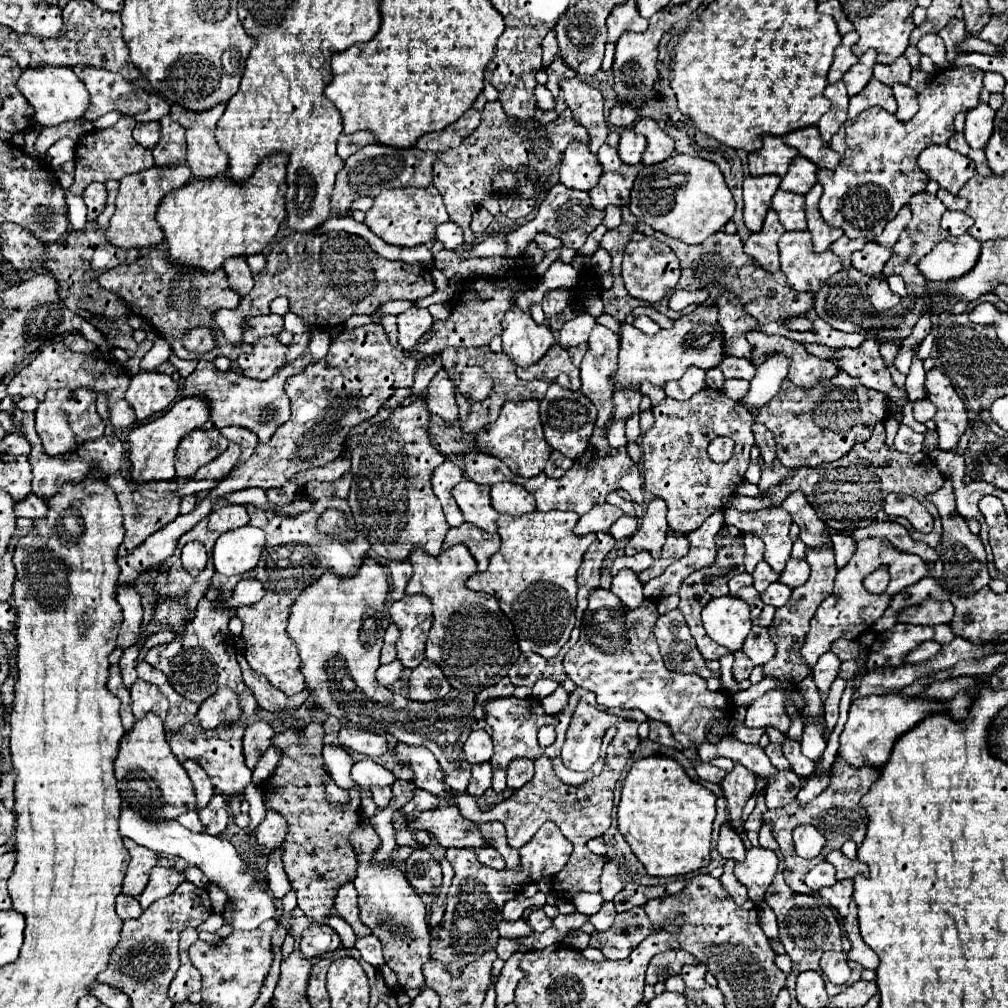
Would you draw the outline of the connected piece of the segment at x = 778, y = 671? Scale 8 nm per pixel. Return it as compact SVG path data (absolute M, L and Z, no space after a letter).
M828 545L828 549L808 549L806 551L806 561L812 569L810 573L810 579L802 585L802 587L796 587L792 591L792 597L790 601L776 609L776 615L774 615L774 621L772 625L768 627L770 631L770 637L772 641L776 643L776 657L770 659L766 665L764 665L764 675L770 675L770 677L778 677L778 679L786 679L786 681L800 681L804 679L810 671L808 667L804 665L804 661L800 661L800 645L804 641L804 635L808 633L808 623L810 623L810 617L816 613L818 605L832 593L832 585L834 585L834 577L836 577L836 571L838 567L834 565L834 553L832 553L832 545Z

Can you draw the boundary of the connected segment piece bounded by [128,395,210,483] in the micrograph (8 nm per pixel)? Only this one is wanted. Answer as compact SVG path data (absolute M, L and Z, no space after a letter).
M192 395L178 399L172 409L162 413L158 419L136 425L128 435L128 459L132 463L130 477L136 483L146 481L168 481L174 479L174 455L178 449L178 443L186 433L192 433L194 429L200 429L210 419L210 405L204 397Z

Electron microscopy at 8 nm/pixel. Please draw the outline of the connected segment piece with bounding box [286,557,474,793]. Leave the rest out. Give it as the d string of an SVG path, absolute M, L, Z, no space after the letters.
M366 557L354 577L324 573L294 601L288 619L288 637L300 653L300 671L310 689L310 705L348 719L362 729L378 729L394 735L406 745L424 745L438 759L446 783L460 793L469 785L472 765L464 761L462 745L474 723L474 693L450 693L444 699L418 703L404 699L404 709L394 709L394 691L376 681L384 631L390 625L386 609L386 569L380 561Z

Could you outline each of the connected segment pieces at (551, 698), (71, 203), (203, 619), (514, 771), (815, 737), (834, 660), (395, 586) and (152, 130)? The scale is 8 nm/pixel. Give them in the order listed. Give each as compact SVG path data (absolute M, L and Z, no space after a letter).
M558 685L556 691L550 693L548 697L544 697L540 703L542 703L542 707L544 707L546 713L558 713L558 711L562 711L562 709L566 707L566 703L568 703L568 691L566 691L562 685Z
M66 191L66 203L68 203L68 221L70 221L70 227L74 231L84 229L84 225L86 225L86 205L84 205L82 197L76 197L70 191Z
M206 597L200 599L194 619L188 621L188 625L186 625L184 637L176 637L176 639L170 641L170 643L152 647L152 649L146 653L146 661L148 661L152 667L160 669L160 671L168 677L168 683L170 683L184 699L190 699L190 701L194 701L194 703L198 703L198 705L204 703L212 693L216 693L216 689L222 689L222 687L232 689L239 697L244 715L246 715L248 719L254 719L254 717L258 715L258 705L256 705L256 699L253 693L242 679L240 665L238 665L238 661L236 661L234 643L232 643L232 633L228 631L228 619L230 619L230 615L228 615L228 613L216 613L216 611L214 611L214 603L210 603Z
M514 759L508 765L508 787L520 789L534 777L534 761L532 759Z
M818 725L804 727L804 735L802 735L800 743L802 743L802 753L812 761L818 761L826 749L826 741L824 741L822 729Z
M828 651L828 653L824 653L824 657L820 657L816 667L812 669L812 675L816 679L820 693L822 693L822 699L826 699L826 691L838 675L838 667L840 667L840 659L832 651Z
M386 561L386 569L390 573L390 583L392 583L392 601L398 601L404 597L404 587L406 581L412 577L412 565L408 561Z
M158 121L138 123L138 125L134 127L134 139L136 139L140 145L152 149L152 147L160 141L160 123L158 123Z

